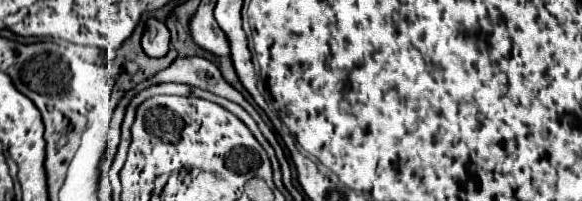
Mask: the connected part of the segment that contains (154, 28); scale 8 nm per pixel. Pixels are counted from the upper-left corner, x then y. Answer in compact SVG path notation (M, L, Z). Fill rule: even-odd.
M148 20L146 32L142 36L142 48L150 58L162 58L170 48L170 32L158 20Z

